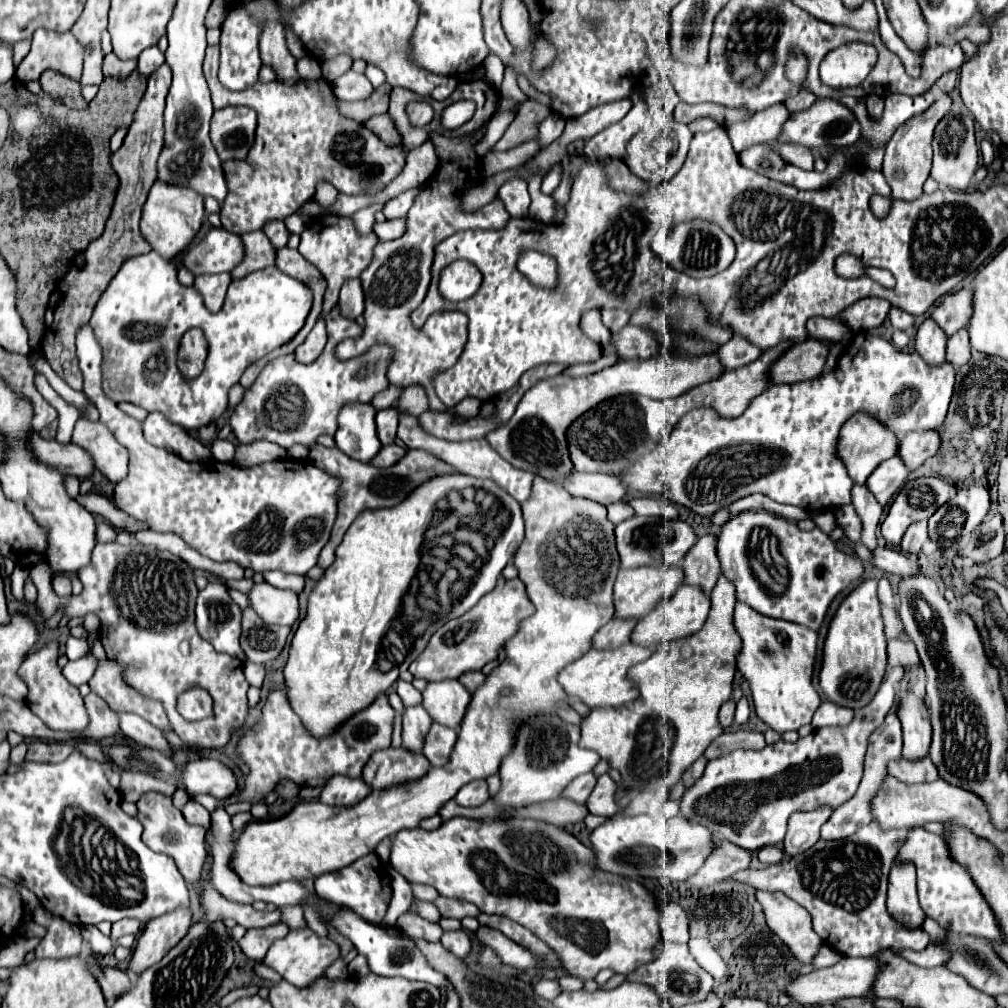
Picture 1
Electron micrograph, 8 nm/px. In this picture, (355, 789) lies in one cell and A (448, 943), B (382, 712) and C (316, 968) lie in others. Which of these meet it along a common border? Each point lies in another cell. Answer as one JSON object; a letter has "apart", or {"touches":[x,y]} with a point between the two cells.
{"A":"apart","B":{"touches":[341,774]},"C":"apart"}

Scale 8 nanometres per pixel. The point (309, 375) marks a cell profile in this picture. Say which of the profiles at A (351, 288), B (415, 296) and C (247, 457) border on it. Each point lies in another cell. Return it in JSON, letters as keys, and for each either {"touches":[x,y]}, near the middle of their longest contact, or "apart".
{"A":{"touches":[343,315]},"B":{"touches":[365,353]},"C":{"touches":[264,439]}}

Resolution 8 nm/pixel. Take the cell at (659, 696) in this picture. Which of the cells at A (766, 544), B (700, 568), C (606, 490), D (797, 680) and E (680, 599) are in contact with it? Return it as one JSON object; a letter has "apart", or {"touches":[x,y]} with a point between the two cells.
{"A":{"touches":[732,583]},"B":{"touches":[715,583]},"C":"apart","D":{"touches":[736,633]},"E":{"touches":[695,631]}}

